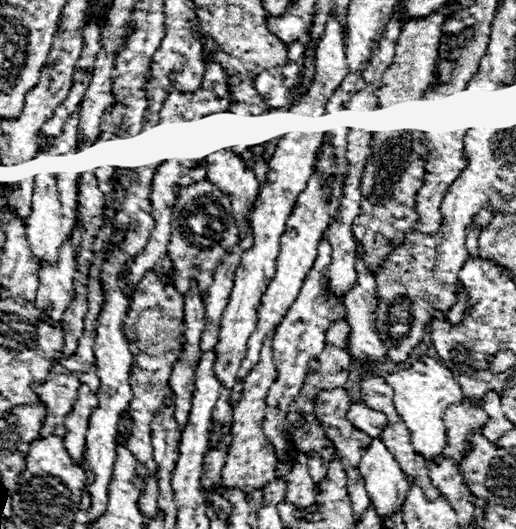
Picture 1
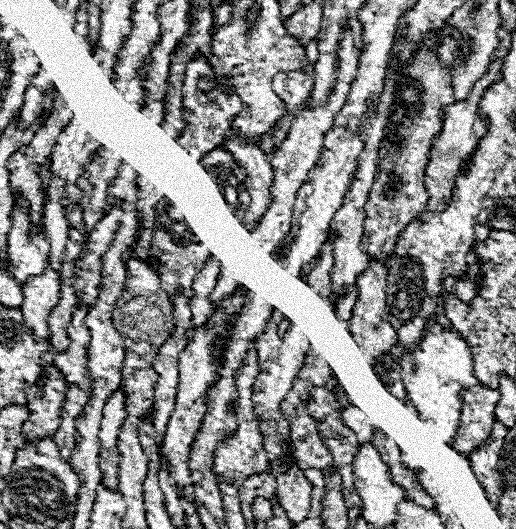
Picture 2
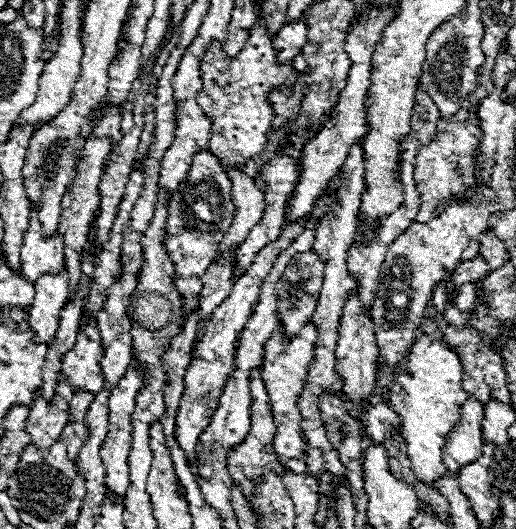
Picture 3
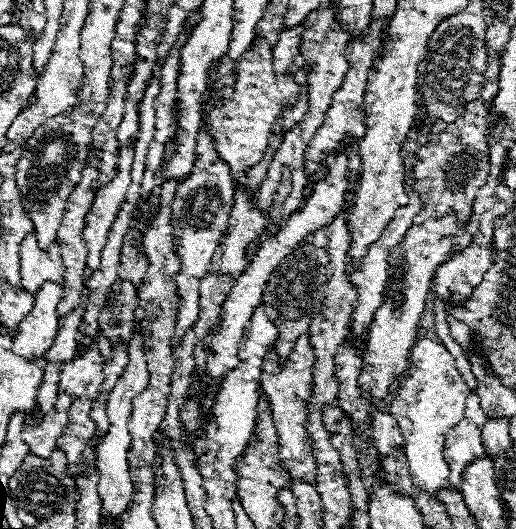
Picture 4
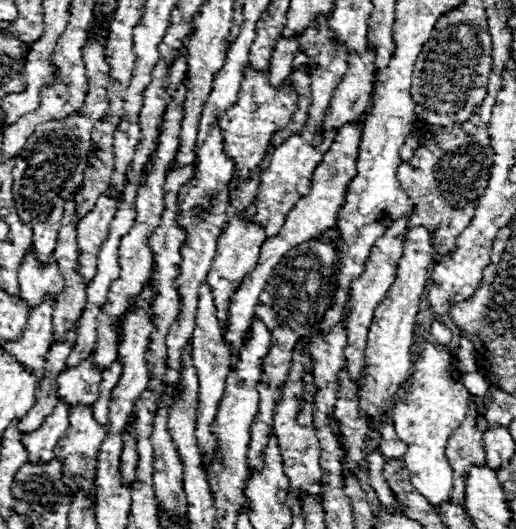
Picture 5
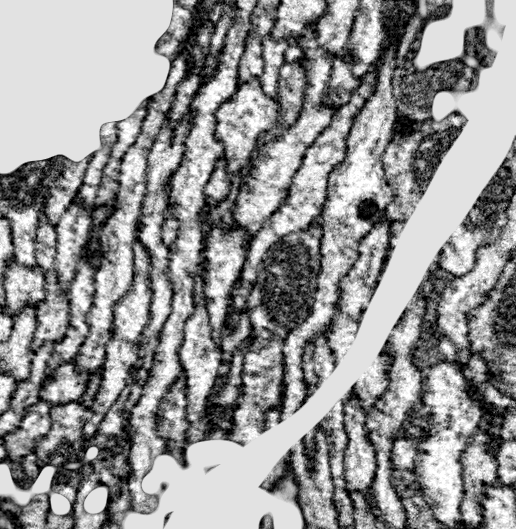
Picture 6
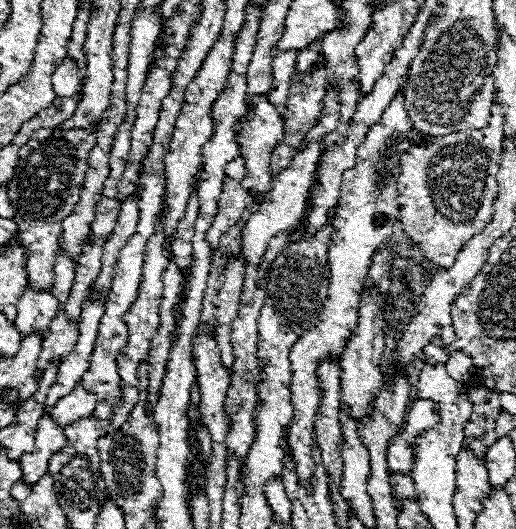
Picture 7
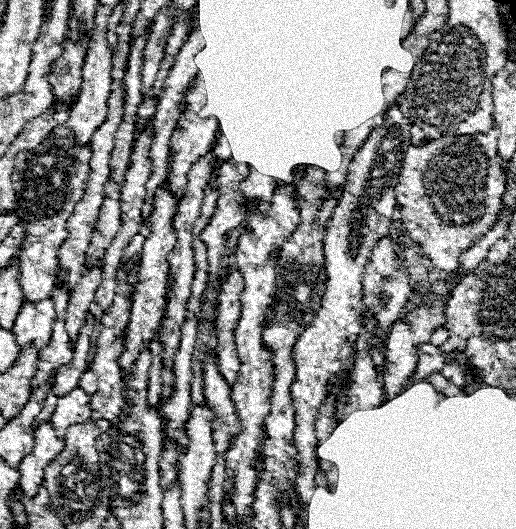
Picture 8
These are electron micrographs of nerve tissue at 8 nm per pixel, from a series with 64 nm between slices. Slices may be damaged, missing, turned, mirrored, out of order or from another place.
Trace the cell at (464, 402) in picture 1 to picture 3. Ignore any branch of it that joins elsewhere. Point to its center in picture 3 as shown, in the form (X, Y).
(464, 444)

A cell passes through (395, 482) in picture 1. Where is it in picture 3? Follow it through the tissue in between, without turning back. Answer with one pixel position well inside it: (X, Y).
(392, 505)

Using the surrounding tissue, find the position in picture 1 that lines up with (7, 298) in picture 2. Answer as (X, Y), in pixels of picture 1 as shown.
(20, 297)

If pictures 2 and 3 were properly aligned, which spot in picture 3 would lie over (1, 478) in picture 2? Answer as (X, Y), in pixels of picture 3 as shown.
(7, 473)

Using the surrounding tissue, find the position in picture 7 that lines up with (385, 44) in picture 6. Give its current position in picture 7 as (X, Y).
(399, 53)

